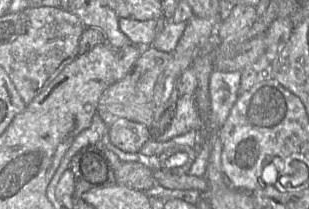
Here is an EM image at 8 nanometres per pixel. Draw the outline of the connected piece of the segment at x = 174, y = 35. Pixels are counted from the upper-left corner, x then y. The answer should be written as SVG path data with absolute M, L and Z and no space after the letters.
M119 18L119 28L131 43L140 47L151 45L167 53L175 50L186 26L187 22L174 23L164 18L145 21Z

